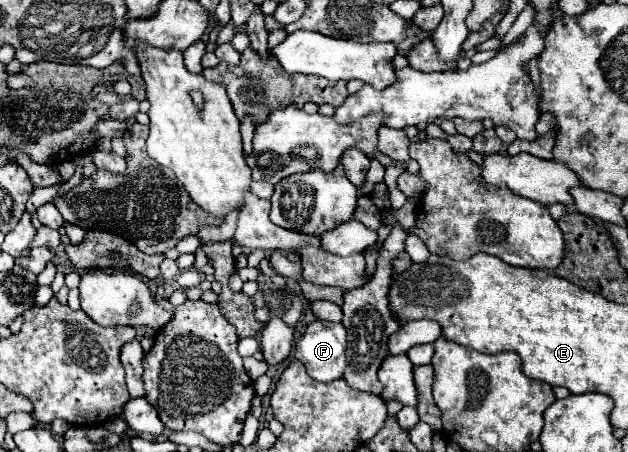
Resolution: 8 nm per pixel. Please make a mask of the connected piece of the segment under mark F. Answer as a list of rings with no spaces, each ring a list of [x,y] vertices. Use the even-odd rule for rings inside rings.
[[[312,321],[300,343],[296,359],[306,365],[306,371],[316,381],[340,379],[346,367],[346,329],[342,323]]]

